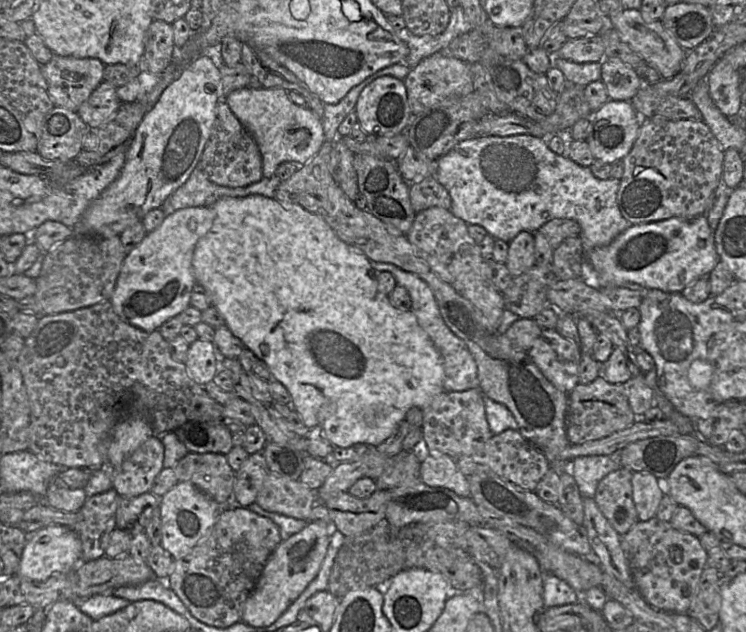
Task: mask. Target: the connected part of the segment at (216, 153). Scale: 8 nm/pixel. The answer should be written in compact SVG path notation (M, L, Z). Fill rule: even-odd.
M224 100L217 105L210 138L197 165L202 165L208 179L219 186L246 187L263 178L262 157L257 144Z

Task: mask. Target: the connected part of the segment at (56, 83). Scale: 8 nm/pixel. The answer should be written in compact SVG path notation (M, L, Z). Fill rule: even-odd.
M53 54L51 60L41 65L41 72L48 85L48 95L54 106L77 112L91 93L103 81L105 64L97 58L75 58Z

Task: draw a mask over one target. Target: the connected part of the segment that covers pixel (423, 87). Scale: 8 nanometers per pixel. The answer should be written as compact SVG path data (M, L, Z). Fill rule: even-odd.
M439 52L422 59L412 68L403 80L412 117L424 112L439 101L456 96L465 96L474 92L469 71L469 63L453 57L445 57Z

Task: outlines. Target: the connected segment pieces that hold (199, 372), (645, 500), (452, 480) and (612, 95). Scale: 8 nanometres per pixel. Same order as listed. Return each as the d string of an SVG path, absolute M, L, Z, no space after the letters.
M197 339L189 345L184 362L189 376L199 385L204 386L213 380L220 367L220 356L214 343Z
M633 472L631 477L633 502L639 521L648 521L656 516L657 509L663 497L662 483L664 479L657 479L646 472Z
M423 453L420 478L428 486L447 488L461 497L470 497L469 482L457 467L457 461L445 454Z
M618 59L601 62L601 79L609 99L631 101L644 85L644 79L633 68Z

